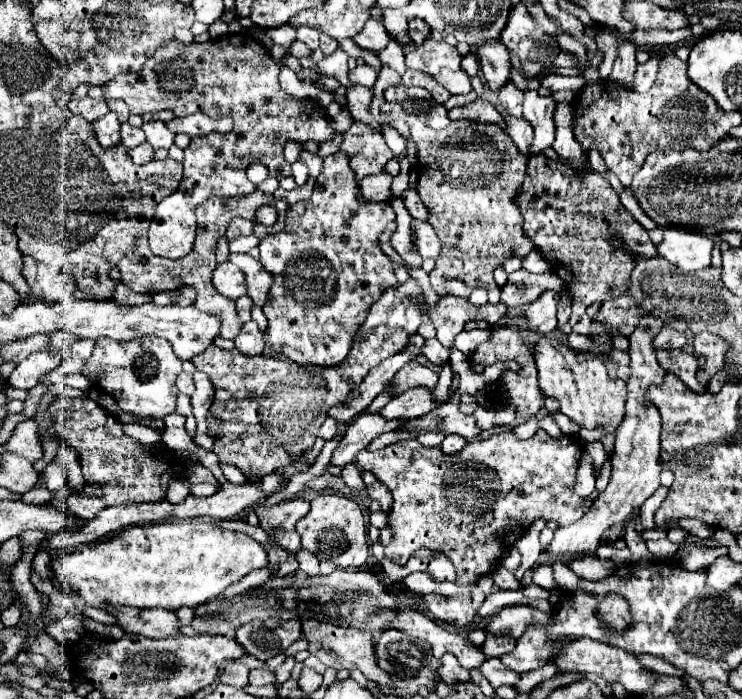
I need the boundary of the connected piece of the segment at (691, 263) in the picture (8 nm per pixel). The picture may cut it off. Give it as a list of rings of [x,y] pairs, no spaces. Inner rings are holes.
[[[666,228],[664,240],[658,246],[658,254],[664,256],[670,264],[682,268],[684,272],[710,268],[712,238],[702,236],[698,232]]]

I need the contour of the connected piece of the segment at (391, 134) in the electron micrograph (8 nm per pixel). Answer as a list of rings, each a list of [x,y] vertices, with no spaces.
[[[385,125],[383,128],[382,135],[386,144],[392,150],[395,157],[400,157],[405,152],[405,139],[393,127]]]

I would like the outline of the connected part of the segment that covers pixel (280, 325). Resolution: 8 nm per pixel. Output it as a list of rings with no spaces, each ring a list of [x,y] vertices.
[[[336,152],[324,158],[312,196],[288,208],[286,228],[282,232],[260,238],[260,262],[274,278],[268,300],[272,310],[264,310],[268,318],[266,344],[302,366],[338,366],[350,352],[352,338],[364,324],[370,306],[386,288],[398,284],[390,258],[378,246],[380,234],[394,220],[396,212],[388,202],[370,202],[360,196],[346,154]]]

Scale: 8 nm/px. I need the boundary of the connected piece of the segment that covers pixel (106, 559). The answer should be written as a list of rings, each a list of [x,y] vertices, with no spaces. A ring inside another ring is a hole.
[[[190,518],[182,521],[168,521],[168,522],[154,522],[154,524],[148,524],[148,526],[132,526],[132,528],[126,528],[126,530],[120,530],[116,532],[110,540],[102,540],[100,544],[96,544],[94,548],[84,548],[82,552],[72,552],[72,554],[63,554],[57,557],[51,564],[51,570],[55,575],[54,578],[60,583],[62,590],[67,593],[69,590],[72,592],[78,592],[90,606],[94,608],[102,608],[102,602],[110,602],[112,606],[136,606],[136,608],[164,608],[164,610],[178,610],[182,606],[188,606],[188,608],[196,608],[208,600],[214,600],[218,598],[228,586],[236,584],[242,576],[246,576],[248,572],[256,570],[256,568],[264,568],[268,566],[268,554],[266,554],[266,548],[262,544],[258,544],[256,540],[252,540],[250,536],[244,536],[240,532],[232,532],[232,530],[224,530],[224,528],[218,528],[215,521],[212,518]]]

